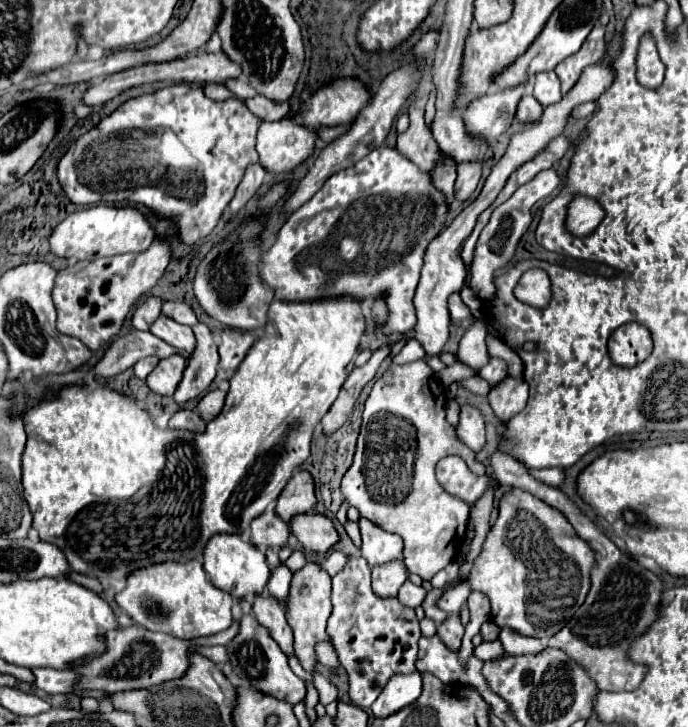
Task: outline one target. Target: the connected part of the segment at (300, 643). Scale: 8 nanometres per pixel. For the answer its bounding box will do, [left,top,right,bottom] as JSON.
[287,563,337,706]

